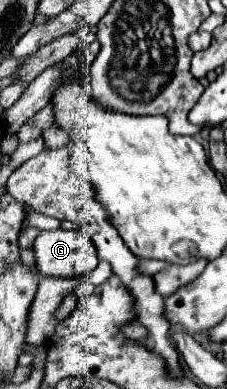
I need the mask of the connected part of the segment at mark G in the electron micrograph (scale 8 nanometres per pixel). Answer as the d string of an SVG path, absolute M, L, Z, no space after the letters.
M43 230L35 238L33 252L41 276L73 278L99 264L95 242L83 230Z

